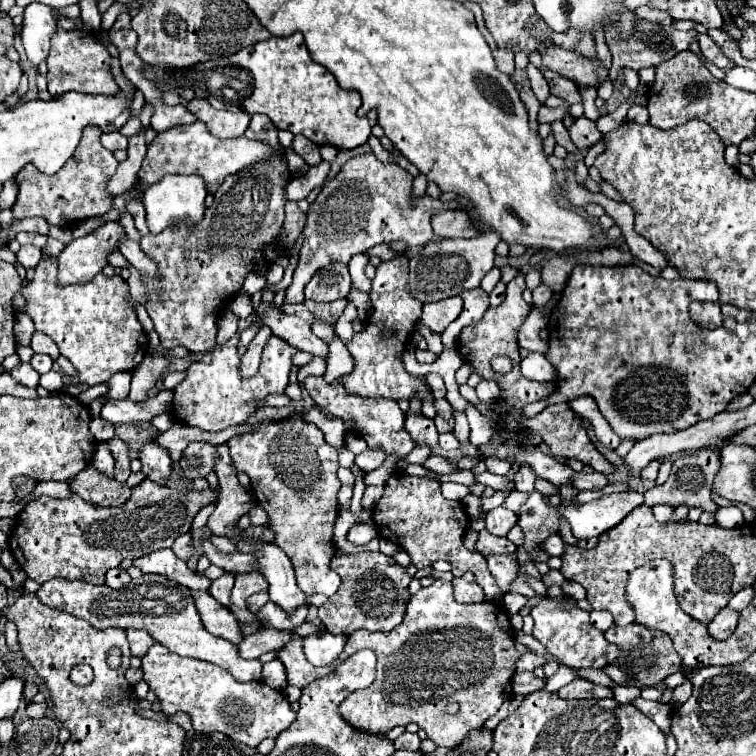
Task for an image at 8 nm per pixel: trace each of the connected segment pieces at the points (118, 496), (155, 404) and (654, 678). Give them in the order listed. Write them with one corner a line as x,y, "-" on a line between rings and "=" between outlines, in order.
93,465
85,467
85,471
79,471
67,483
73,493
99,507
119,507
131,497
131,487
127,483
119,483
107,477
=
161,390
157,397
147,399
143,403
131,401
131,399
109,399
101,407
101,417
111,423
151,423
153,417
166,413
170,410
173,399
173,392
170,390
=
633,623
633,625
627,625
627,627
619,627
619,625
609,627
605,631
605,639
609,643
615,643
621,649
621,655
617,657
617,665
623,667
621,671
633,683
639,683
637,687
641,687
641,689
659,685
665,677
673,675
675,671
681,671
681,667
683,667
683,663
681,663
677,651
673,649
673,643
671,643
667,633
661,633
661,631
643,627
639,623

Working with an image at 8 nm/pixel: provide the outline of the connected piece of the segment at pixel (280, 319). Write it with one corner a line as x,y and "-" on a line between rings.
261,301
259,305
253,305
253,311
257,317
263,319
263,325
267,325
281,339
287,339
299,351
309,351
311,355
319,355
319,357
327,359
327,353
329,353
327,343
323,343
319,337
315,337
311,327
303,319
281,313
277,307
267,305
265,301

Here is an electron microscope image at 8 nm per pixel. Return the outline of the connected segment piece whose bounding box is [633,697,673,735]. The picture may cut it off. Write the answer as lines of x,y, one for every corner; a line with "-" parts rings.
635,699
633,705
643,711
647,717
651,717
657,725
661,725
661,731
665,735
669,735
669,729
671,729
671,713
673,709
669,705
663,705
663,703
657,703
657,701
645,701
645,699

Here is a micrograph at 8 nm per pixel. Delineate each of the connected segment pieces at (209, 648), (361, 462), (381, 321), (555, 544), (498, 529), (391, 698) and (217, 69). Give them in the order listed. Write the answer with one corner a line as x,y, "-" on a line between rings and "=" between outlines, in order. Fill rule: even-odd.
141,575
137,581
133,581
127,589
111,589
107,585
93,585
85,581
67,581
67,579
49,579
41,585
37,591
37,597
53,607
61,609
77,619
85,619
91,623
91,627
103,631
109,627
121,627
121,629
145,629
149,631
161,645
165,645
169,651
193,657
201,661
209,661
213,665
219,665
227,669
237,681
251,681
261,679
261,663
259,659
243,659
237,655
237,645
227,643
225,639
219,639
211,635
193,601
193,595
187,587
161,577
161,575
=
367,447
361,455
355,457
355,465
361,471
373,471
373,469
377,469
385,461
385,457
387,457
387,453
381,447
377,447
377,449
=
391,259
383,261
377,267
375,279
373,279
373,289
369,293
373,313
361,333
355,333
353,341
347,343
349,353
355,359
355,369
349,375
343,375
343,385
349,393
361,395
361,397
387,397
387,399
411,399
419,395
425,399
427,395
427,385
423,377
411,377
403,369
403,349
409,339
409,333
413,329
413,323
419,321
421,315
421,303
417,299
409,297
407,291
407,271
409,263
407,259
=
551,535
547,541
543,541
541,549
547,553
547,555
563,555
563,539
559,535
=
503,505
485,515
487,531
497,535
497,537
505,537
515,523
517,523
517,515
513,511
509,511
507,507
503,507
=
435,579
433,585
421,587
407,605
407,619
399,627
395,627
389,633
371,633
367,629
357,629
347,637
347,645
343,653
336,661
325,667
311,665
301,649
301,637
291,633
291,643
283,647
283,651
277,651
277,659
283,661
287,669
287,681
289,685
295,685
300,689
305,688
311,681
331,673
337,665
341,664
349,655
353,655
359,649
373,649
377,655
377,677
371,687
363,691
351,693
341,705
341,717
351,723
359,731
367,731
373,735
383,735
391,731
397,725
417,723
421,729
427,731
429,739
441,747
455,747
467,731
473,731
475,727
481,727
489,717
493,717
501,703
511,697
511,677
515,673
515,663
521,657
521,653
515,649
513,639
513,627
509,623
507,611
503,611
495,603
475,603
475,605
459,605
453,599
453,585
-
443,703
459,703
457,715
447,715
443,711
=
293,33
289,37
269,37
257,41
239,53
217,59
201,61
191,67
169,67
169,65
145,65
145,79
157,79
157,89
177,93
187,103
191,99
207,99
215,109
231,109
231,105
243,109
245,113
267,115
277,129
287,129
295,135
305,135
317,145
333,145
337,149
353,149
363,145
373,125
377,123
377,113
371,111
365,117
357,115
361,107
361,95
357,91
341,89
339,83
327,69
315,63
303,43
303,35
-
213,73
225,77
225,87
213,87

